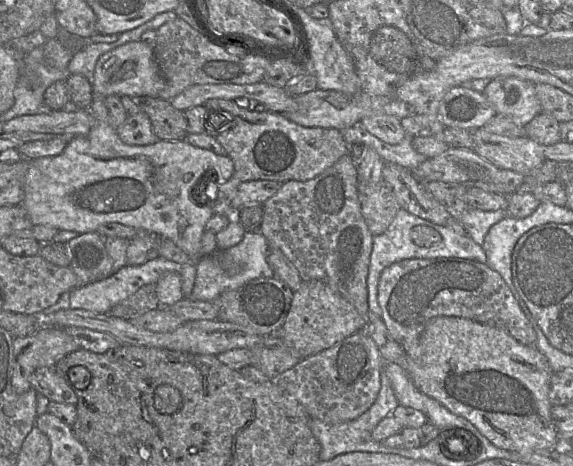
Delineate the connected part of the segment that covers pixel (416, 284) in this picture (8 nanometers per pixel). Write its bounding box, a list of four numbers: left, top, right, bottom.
[378,257,536,352]

